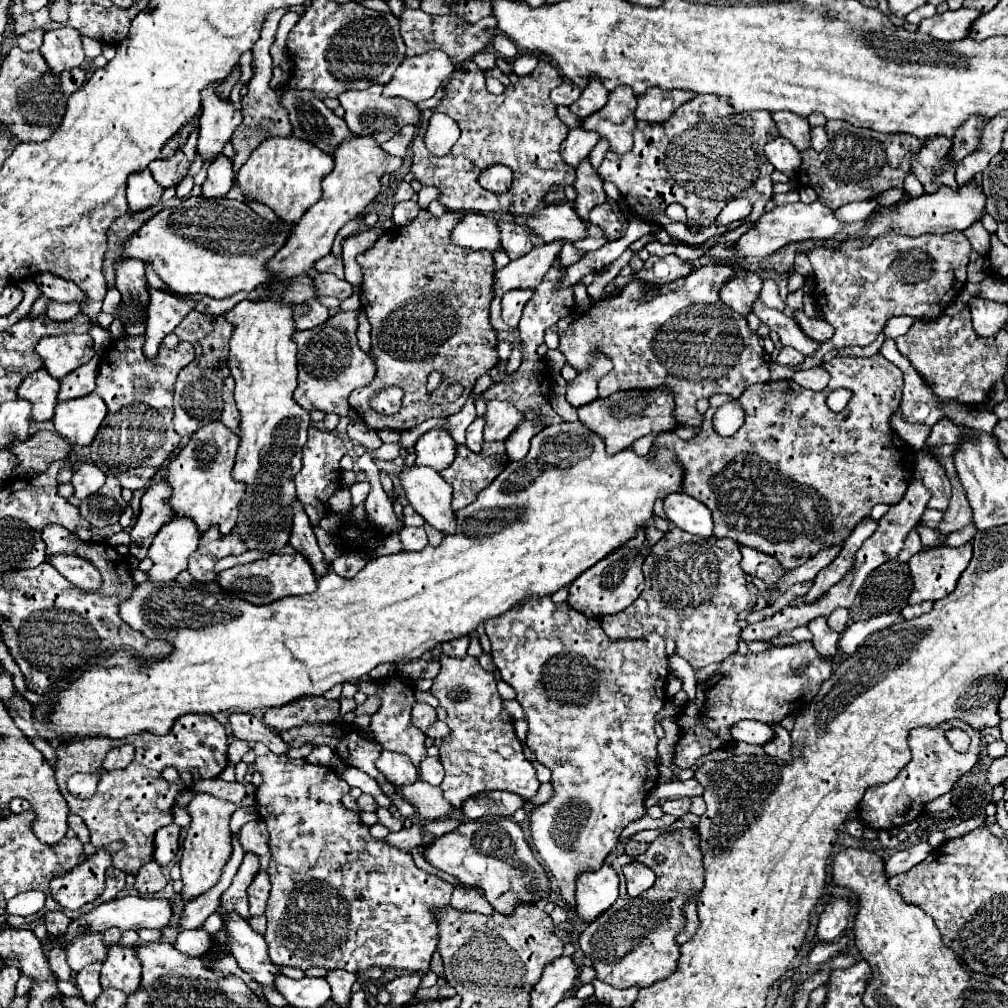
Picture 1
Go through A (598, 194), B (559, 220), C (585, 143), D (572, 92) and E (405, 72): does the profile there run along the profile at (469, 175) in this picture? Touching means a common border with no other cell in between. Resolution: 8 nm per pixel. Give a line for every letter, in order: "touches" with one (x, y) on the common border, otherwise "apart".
A: touches (575, 177)
B: touches (535, 209)
C: touches (561, 155)
D: touches (552, 90)
E: touches (450, 76)

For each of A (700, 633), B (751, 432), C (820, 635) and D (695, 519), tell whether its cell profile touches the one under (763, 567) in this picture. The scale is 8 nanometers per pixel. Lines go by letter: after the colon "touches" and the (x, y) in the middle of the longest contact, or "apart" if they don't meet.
A: touches (740, 560)
B: touches (766, 554)
C: apart
D: apart

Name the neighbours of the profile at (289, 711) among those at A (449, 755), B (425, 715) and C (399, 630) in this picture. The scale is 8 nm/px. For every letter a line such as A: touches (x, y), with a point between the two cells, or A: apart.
A: apart
B: apart
C: touches (294, 701)

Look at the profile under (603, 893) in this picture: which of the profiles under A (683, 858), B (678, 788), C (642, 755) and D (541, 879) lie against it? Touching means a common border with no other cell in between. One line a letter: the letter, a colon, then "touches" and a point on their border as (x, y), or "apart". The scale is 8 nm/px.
A: touches (617, 897)
B: apart
C: touches (577, 879)
D: apart

